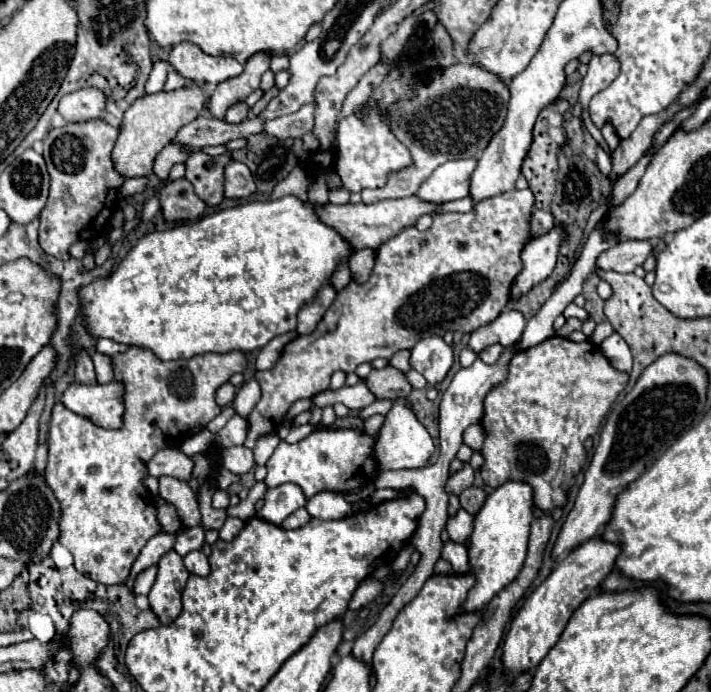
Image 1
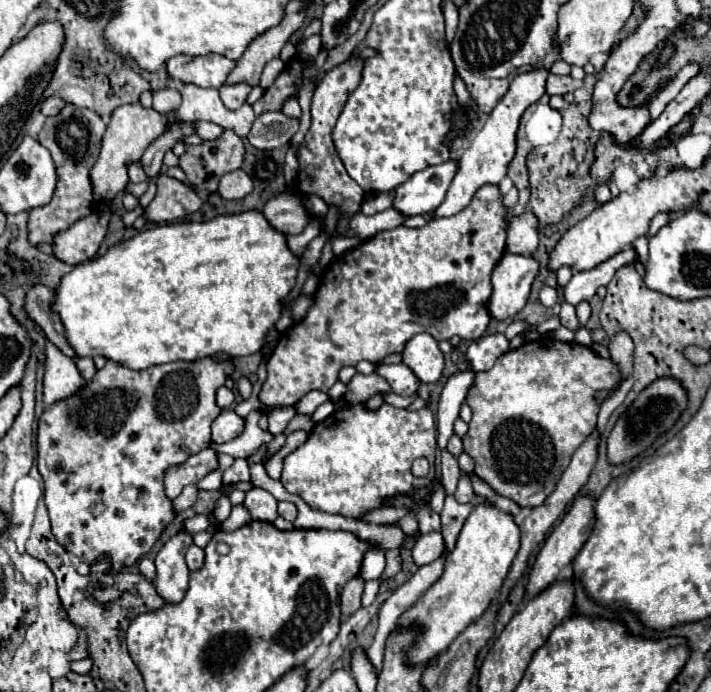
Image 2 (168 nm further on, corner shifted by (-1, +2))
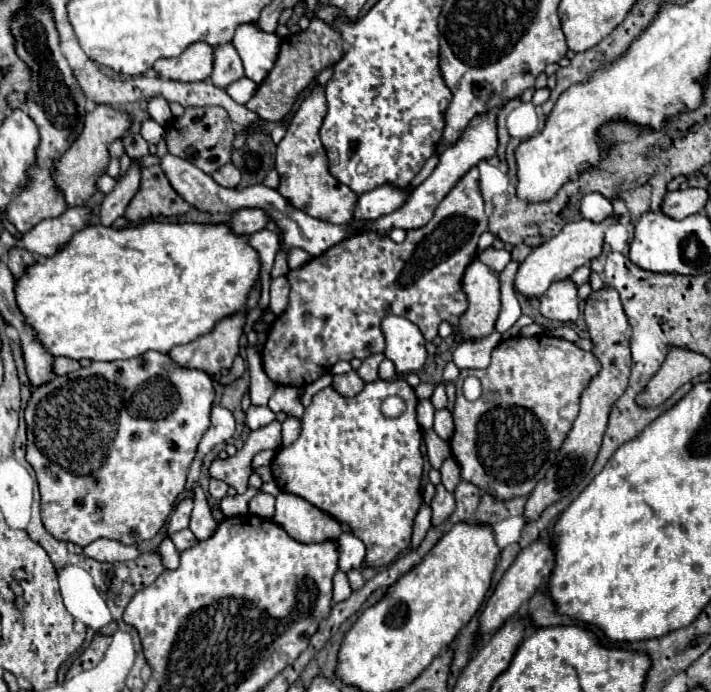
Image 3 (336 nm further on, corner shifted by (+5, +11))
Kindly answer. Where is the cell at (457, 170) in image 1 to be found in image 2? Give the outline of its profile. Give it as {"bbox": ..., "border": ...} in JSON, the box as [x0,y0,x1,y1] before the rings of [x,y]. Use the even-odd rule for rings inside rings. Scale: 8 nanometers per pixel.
{"bbox":[392,161,456,217],"border":[[[446,161],[442,165],[434,165],[430,169],[414,173],[414,177],[394,189],[392,207],[406,217],[426,215],[434,211],[442,203],[450,181],[456,175],[456,169],[456,161]]]}

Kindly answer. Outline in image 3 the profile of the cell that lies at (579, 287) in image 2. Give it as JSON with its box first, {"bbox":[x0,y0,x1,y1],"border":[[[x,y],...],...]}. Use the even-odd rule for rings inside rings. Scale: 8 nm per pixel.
{"bbox":[568,266,590,286],"border":[[[580,266],[576,272],[572,272],[570,276],[568,276],[568,280],[572,280],[576,286],[582,286],[582,284],[586,284],[586,282],[590,282],[590,266]]]}

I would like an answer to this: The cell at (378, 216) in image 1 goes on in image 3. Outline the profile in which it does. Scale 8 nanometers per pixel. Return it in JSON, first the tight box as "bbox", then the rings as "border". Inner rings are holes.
{"bbox":[230,208,264,234],"border":[[[242,208],[230,218],[234,232],[254,234],[264,230],[264,210],[262,208]]]}

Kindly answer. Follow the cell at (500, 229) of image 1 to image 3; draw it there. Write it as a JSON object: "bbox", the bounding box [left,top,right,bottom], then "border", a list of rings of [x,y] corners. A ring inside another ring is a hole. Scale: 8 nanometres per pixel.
{"bbox":[262,168,488,388],"border":[[[472,168],[472,170],[454,186],[454,190],[440,202],[440,206],[436,208],[432,220],[430,220],[428,224],[424,224],[422,228],[408,230],[408,232],[406,232],[406,240],[404,240],[402,244],[396,244],[396,242],[394,242],[390,236],[386,236],[386,234],[378,234],[378,232],[358,232],[358,234],[354,234],[354,236],[342,240],[340,244],[332,246],[332,248],[326,250],[324,254],[312,258],[306,266],[302,266],[302,268],[298,268],[298,270],[290,270],[290,272],[288,272],[290,286],[292,286],[292,288],[290,288],[290,304],[288,304],[286,312],[280,314],[280,316],[276,318],[276,322],[270,326],[270,330],[268,330],[268,340],[266,340],[264,350],[262,350],[262,368],[264,368],[266,376],[268,376],[272,382],[276,382],[278,386],[298,386],[298,388],[300,388],[300,386],[312,384],[318,376],[324,374],[324,370],[330,372],[332,364],[336,364],[338,360],[348,360],[348,362],[350,362],[352,358],[364,360],[364,358],[368,358],[368,356],[372,356],[372,354],[378,354],[378,352],[382,352],[382,326],[380,326],[380,322],[382,322],[386,316],[392,316],[392,314],[394,314],[394,316],[404,316],[404,318],[408,318],[410,322],[414,322],[414,324],[422,330],[422,334],[424,334],[426,340],[432,340],[432,338],[436,336],[438,326],[440,326],[442,322],[448,322],[448,324],[452,324],[452,326],[458,326],[462,314],[468,310],[468,298],[466,298],[466,292],[464,292],[464,288],[462,288],[462,278],[464,278],[464,272],[466,272],[468,264],[476,258],[476,252],[478,252],[478,238],[480,238],[480,234],[482,234],[486,228],[488,228],[488,216],[486,216],[486,212],[484,212],[484,198],[482,198],[482,194],[480,194],[480,174],[478,174],[478,168]]]}

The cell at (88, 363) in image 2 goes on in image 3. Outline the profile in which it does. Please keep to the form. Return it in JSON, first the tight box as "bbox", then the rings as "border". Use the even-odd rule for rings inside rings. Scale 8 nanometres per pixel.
{"bbox":[54,356,80,376],"border":[[[60,356],[54,360],[54,370],[58,376],[64,376],[64,374],[70,374],[70,372],[76,372],[80,368],[80,362],[74,360],[74,358],[66,358],[66,356]]]}

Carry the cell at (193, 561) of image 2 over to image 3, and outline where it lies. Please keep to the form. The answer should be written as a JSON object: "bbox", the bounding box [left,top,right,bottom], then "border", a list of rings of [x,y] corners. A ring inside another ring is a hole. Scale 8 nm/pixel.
{"bbox":[172,528,198,552],"border":[[[186,528],[186,530],[176,532],[176,534],[172,536],[172,540],[174,540],[174,544],[176,544],[176,548],[178,548],[180,552],[184,552],[184,550],[188,550],[188,548],[192,548],[192,546],[196,546],[196,544],[198,544],[196,536],[194,536],[188,528]]]}

